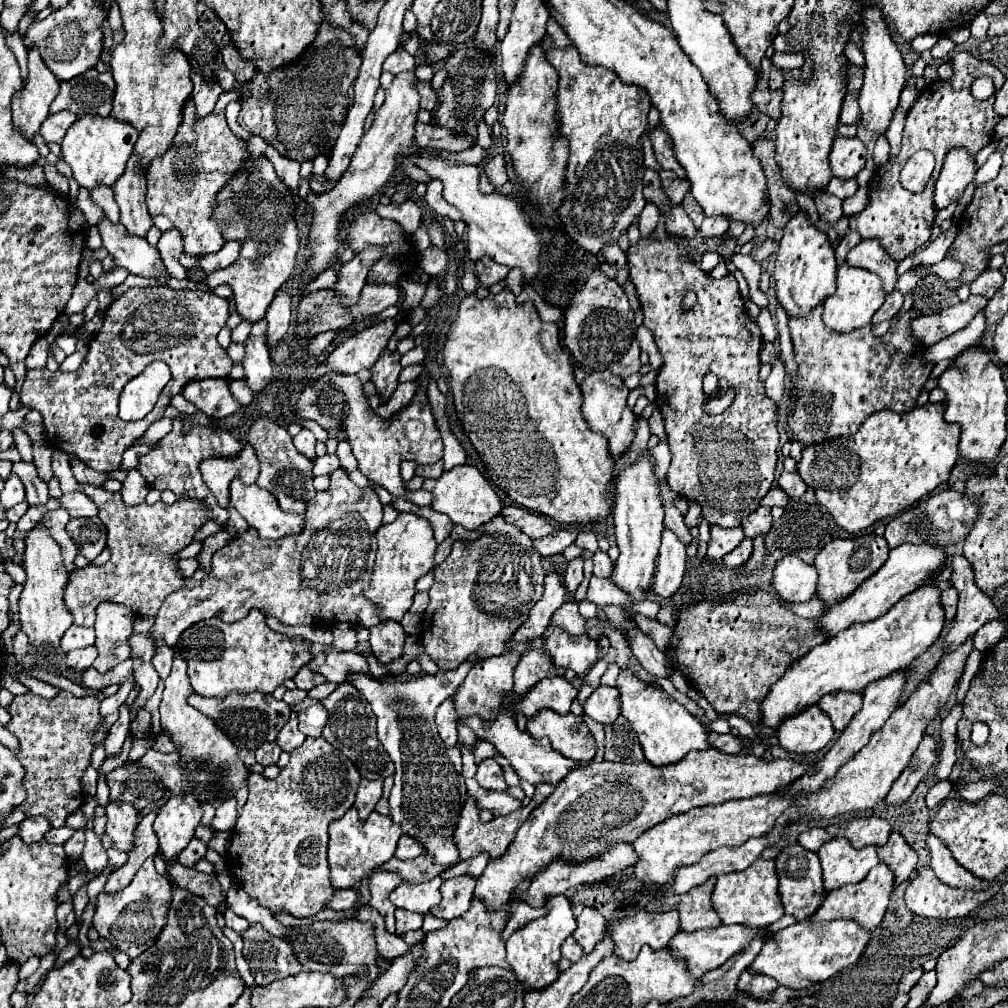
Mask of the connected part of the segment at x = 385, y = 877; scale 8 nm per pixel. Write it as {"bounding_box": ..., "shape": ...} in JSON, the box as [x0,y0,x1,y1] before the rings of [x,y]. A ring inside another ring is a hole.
{"bounding_box":[371,872,401,934],"shape":[[[377,872],[371,876],[371,908],[375,908],[383,918],[385,918],[385,928],[387,932],[395,934],[395,906],[387,900],[391,890],[401,884],[401,878],[397,878],[397,874],[393,872]]]}

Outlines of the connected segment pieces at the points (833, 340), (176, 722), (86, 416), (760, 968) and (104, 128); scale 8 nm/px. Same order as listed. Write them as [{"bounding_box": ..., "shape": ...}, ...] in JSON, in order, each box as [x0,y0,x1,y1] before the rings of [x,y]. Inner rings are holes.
[{"bounding_box":[785,306,933,448],"shape":[[[817,306],[805,318],[791,318],[791,340],[797,362],[797,380],[787,384],[787,418],[785,432],[789,442],[797,440],[803,448],[815,442],[825,442],[839,436],[851,436],[877,410],[891,408],[893,412],[913,410],[917,396],[923,390],[933,362],[927,362],[925,346],[917,344],[909,322],[919,314],[909,310],[891,320],[891,328],[883,338],[877,338],[871,326],[849,334],[835,334],[823,326],[823,306]]]},{"bounding_box":[159,648,249,790],"shape":[[[175,648],[173,668],[171,668],[171,674],[165,678],[165,690],[163,690],[163,698],[161,698],[161,706],[159,706],[161,726],[171,732],[171,740],[181,748],[179,754],[183,758],[203,758],[209,764],[209,768],[219,770],[223,784],[233,784],[233,790],[237,790],[241,786],[241,782],[249,776],[249,770],[237,758],[237,748],[219,730],[219,726],[211,718],[205,718],[205,714],[201,714],[199,710],[195,710],[193,706],[187,704],[187,698],[193,692],[193,688],[189,684],[185,668],[187,668],[187,662],[181,658],[181,654]]]},{"bounding_box":[21,286,233,472],"shape":[[[169,286],[131,288],[109,306],[101,332],[89,344],[89,352],[75,372],[63,372],[63,370],[49,372],[47,368],[27,370],[27,378],[21,386],[21,404],[41,412],[43,428],[47,434],[47,444],[53,446],[53,450],[63,450],[67,454],[75,454],[89,468],[93,468],[97,472],[119,470],[123,452],[129,446],[133,446],[155,420],[163,418],[165,408],[169,406],[169,398],[173,398],[173,394],[181,394],[181,390],[185,388],[185,382],[205,380],[205,378],[227,378],[229,370],[233,368],[233,362],[229,360],[227,352],[217,344],[217,334],[225,326],[227,316],[229,316],[229,302],[215,294],[173,290]],[[151,360],[163,360],[167,366],[171,366],[171,380],[169,380],[167,388],[163,390],[163,394],[159,396],[155,408],[143,420],[123,422],[117,416],[121,388],[131,378],[141,374],[141,370]]]},{"bounding_box":[749,920,871,990],"shape":[[[801,920],[773,934],[773,938],[765,942],[757,958],[751,962],[749,970],[753,974],[765,974],[775,978],[779,986],[787,986],[791,990],[805,990],[855,964],[861,958],[869,938],[871,932],[861,928],[853,920],[833,920],[827,924]]]},{"bounding_box":[61,116,137,190],"shape":[[[83,116],[65,134],[61,150],[63,150],[63,160],[73,170],[73,178],[79,182],[79,186],[91,190],[99,184],[113,186],[113,182],[125,172],[125,164],[133,154],[135,142],[137,142],[137,130],[131,124],[119,122],[113,116],[109,118]]]}]

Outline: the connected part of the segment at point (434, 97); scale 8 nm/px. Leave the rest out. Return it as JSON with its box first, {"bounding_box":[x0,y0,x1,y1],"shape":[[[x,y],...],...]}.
{"bounding_box":[417,82,441,110],"shape":[[[417,82],[417,90],[421,94],[421,108],[423,110],[433,110],[433,108],[437,108],[441,104],[439,94],[431,88],[429,82]]]}

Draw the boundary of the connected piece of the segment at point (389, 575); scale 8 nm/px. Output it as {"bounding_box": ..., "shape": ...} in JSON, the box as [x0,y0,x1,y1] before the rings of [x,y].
{"bounding_box":[365,512,437,622],"shape":[[[401,512],[395,522],[381,526],[377,532],[377,558],[373,566],[373,576],[369,590],[365,590],[365,598],[369,598],[377,606],[377,616],[381,622],[401,622],[403,614],[411,608],[415,596],[415,582],[425,576],[433,566],[433,556],[437,542],[433,538],[431,524],[417,514]]]}

